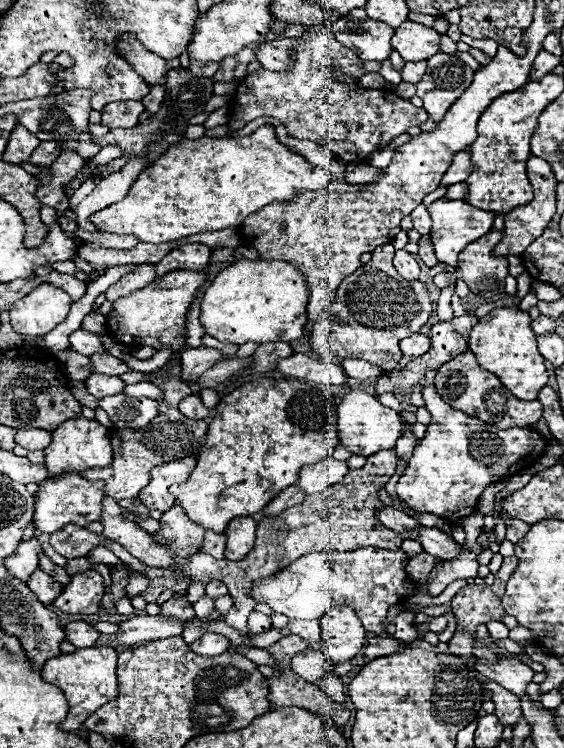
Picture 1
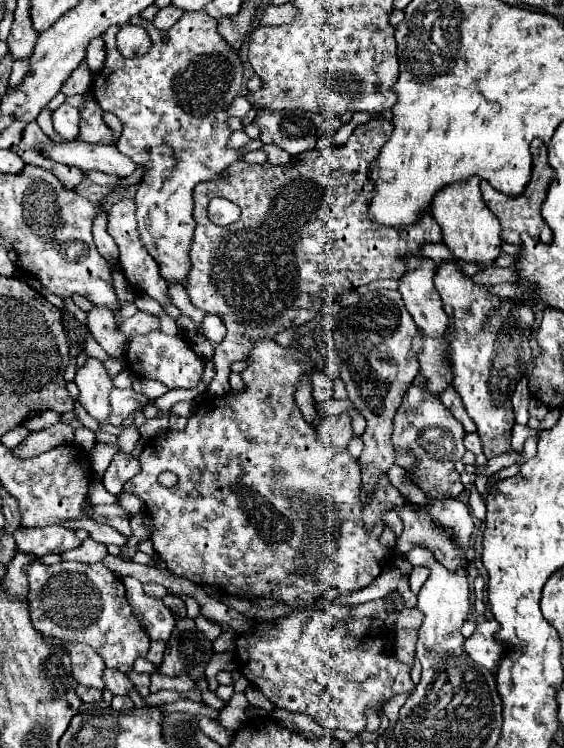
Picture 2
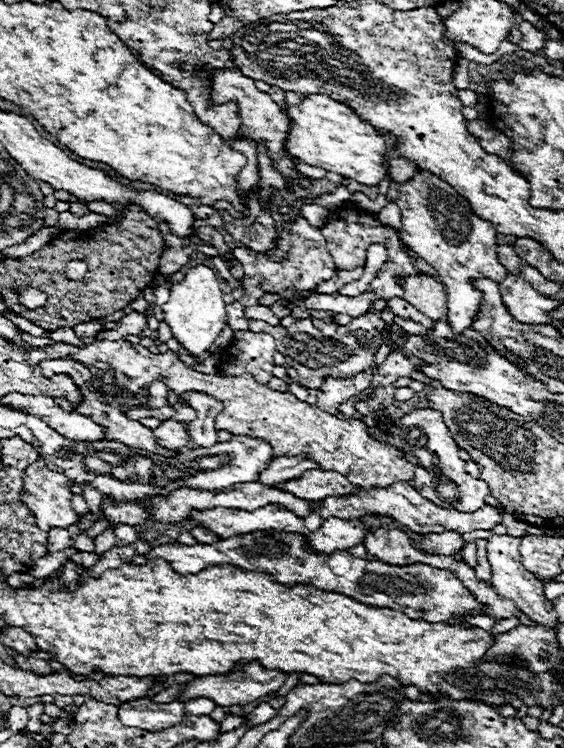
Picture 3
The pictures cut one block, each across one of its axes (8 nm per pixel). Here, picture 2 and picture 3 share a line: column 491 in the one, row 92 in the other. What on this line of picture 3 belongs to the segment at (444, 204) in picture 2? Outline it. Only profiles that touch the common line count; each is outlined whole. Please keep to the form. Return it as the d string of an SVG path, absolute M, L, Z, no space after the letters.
M228 68L214 70L214 74L210 76L210 86L212 86L210 106L226 104L226 102L232 102L232 100L238 102L238 114L240 114L240 122L242 122L242 128L238 130L238 134L244 136L244 138L252 138L256 144L264 142L264 146L268 148L268 156L272 158L272 166L284 176L288 190L292 190L294 184L298 184L302 188L310 188L312 180L308 176L296 172L296 166L298 166L300 160L292 158L286 152L286 138L288 138L288 132L290 132L288 114L282 112L280 106L266 92L260 92L252 78L236 72L236 70L228 70Z

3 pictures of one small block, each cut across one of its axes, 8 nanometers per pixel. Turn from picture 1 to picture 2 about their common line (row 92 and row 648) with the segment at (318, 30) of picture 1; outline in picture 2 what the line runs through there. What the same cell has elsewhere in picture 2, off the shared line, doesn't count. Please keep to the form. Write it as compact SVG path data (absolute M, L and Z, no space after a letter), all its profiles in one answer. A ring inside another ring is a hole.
M258 340L252 354L250 354L250 366L242 372L242 378L246 382L246 388L242 392L228 392L224 396L218 398L208 398L206 402L198 404L194 414L188 418L188 424L184 430L176 432L176 430L168 430L164 436L160 438L152 438L146 442L144 450L142 450L142 472L138 476L134 476L132 480L126 482L124 492L136 494L142 498L142 502L146 504L146 514L150 512L150 520L152 520L152 536L150 540L154 542L154 550L160 556L160 560L166 562L166 568L176 574L182 576L194 584L200 586L218 586L222 588L226 594L230 596L238 596L238 598L272 598L278 604L286 604L292 606L296 612L290 612L286 616L280 616L274 622L260 622L258 628L254 628L250 634L240 636L240 640L236 640L236 654L240 658L240 668L242 674L250 680L250 684L254 684L256 688L260 688L264 692L264 696L276 704L282 710L288 712L298 712L298 714L306 714L310 716L314 722L322 724L326 730L350 730L350 732L362 732L366 728L366 708L372 708L374 712L380 712L380 708L394 698L396 694L402 692L412 692L414 690L414 682L410 680L410 666L400 662L396 656L392 656L392 640L386 640L387 637L381 633L379 634L370 632L369 640L363 638L355 640L348 636L348 630L344 626L344 622L328 618L324 610L314 610L316 602L320 598L332 600L338 596L348 596L356 590L366 588L370 582L374 582L382 570L386 566L392 564L392 550L384 548L380 544L380 534L384 530L384 526L374 526L374 530L366 530L364 522L362 522L362 504L360 504L360 466L356 462L356 458L352 458L348 454L348 450L334 450L332 446L322 446L322 442L318 442L318 434L314 428L310 428L296 402L294 402L294 384L298 382L298 378L302 374L306 374L308 370L312 370L314 362L298 352L296 348L282 348L280 344L276 344L274 340ZM162 472L174 472L178 476L178 484L174 488L164 488L158 484L158 474ZM292 494L292 496L288 496ZM288 496L288 498L284 498ZM300 496L300 498L296 498ZM314 496L314 498L308 498ZM320 496L322 498L320 498ZM322 554L326 554L328 558L324 560ZM377 639L377 640L376 640Z

